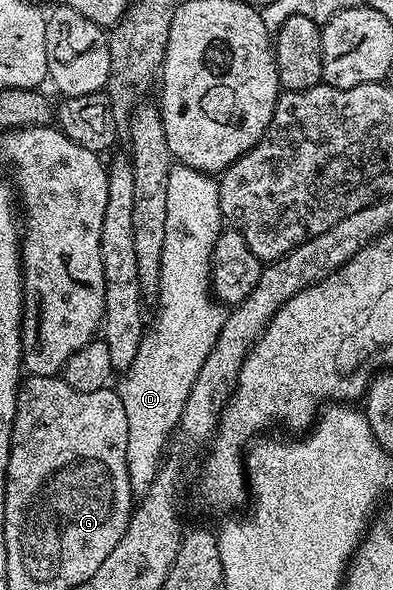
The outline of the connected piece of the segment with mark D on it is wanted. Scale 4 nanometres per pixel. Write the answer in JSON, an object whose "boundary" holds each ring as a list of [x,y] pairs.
{"boundary":[[[173,165],[167,183],[167,232],[163,232],[163,264],[155,299],[157,319],[154,322],[152,319],[139,344],[139,352],[135,352],[135,360],[131,360],[131,368],[124,370],[120,375],[121,383],[115,386],[127,411],[127,472],[131,492],[137,500],[147,496],[155,480],[157,468],[163,461],[163,451],[179,424],[179,416],[183,416],[187,396],[191,396],[191,384],[195,384],[195,376],[199,376],[203,360],[207,360],[211,348],[215,348],[215,340],[219,340],[219,332],[225,323],[226,307],[214,299],[209,284],[215,240],[222,229],[218,179],[190,166]]]}

